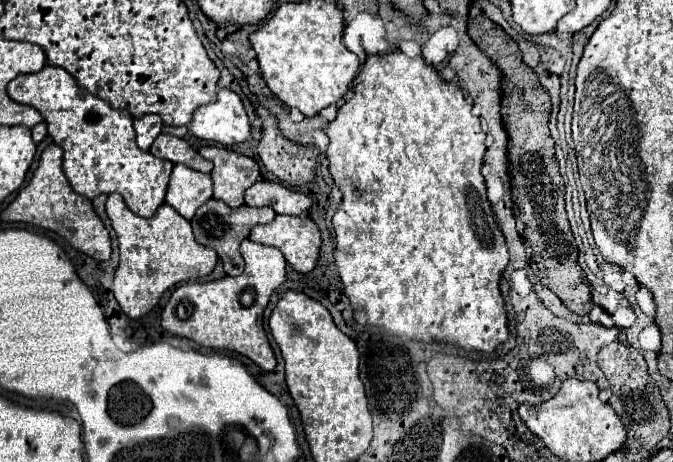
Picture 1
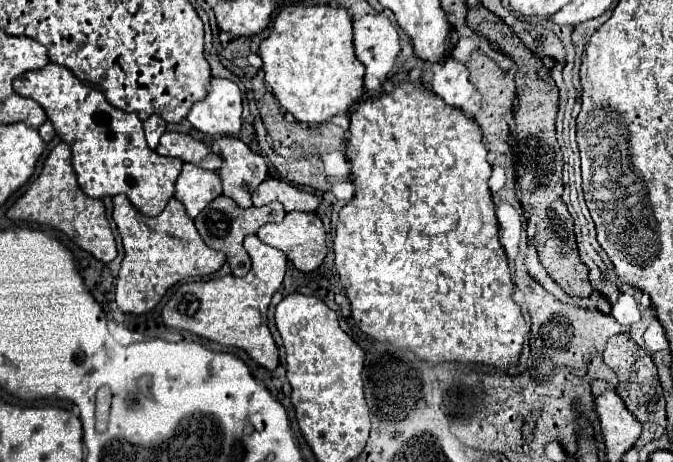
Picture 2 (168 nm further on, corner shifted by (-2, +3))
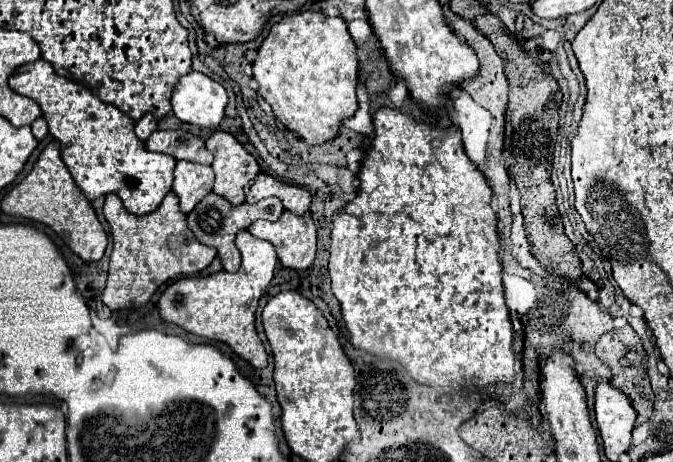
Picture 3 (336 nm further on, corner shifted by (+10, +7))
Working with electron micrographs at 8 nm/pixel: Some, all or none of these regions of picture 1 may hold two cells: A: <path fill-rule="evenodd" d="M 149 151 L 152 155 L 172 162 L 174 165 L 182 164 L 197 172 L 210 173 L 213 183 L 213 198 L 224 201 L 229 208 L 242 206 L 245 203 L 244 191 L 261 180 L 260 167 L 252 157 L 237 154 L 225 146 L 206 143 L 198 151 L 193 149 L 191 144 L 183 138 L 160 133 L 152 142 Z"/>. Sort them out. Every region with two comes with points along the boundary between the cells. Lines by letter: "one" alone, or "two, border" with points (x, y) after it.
A: two, border (199, 151), (212, 165), (210, 172)

